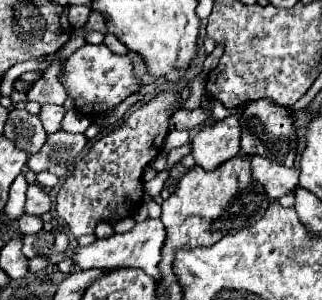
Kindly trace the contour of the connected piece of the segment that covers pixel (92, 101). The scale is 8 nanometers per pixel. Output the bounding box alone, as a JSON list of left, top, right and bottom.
[63,43,141,117]

